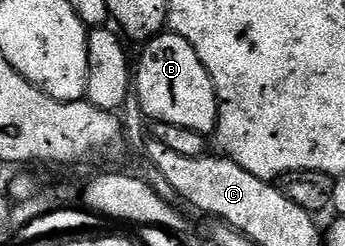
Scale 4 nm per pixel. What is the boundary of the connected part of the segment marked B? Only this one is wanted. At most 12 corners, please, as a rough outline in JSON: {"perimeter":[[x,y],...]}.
{"perimeter":[[157,34],[134,66],[145,119],[211,135],[216,93],[182,36]]}

